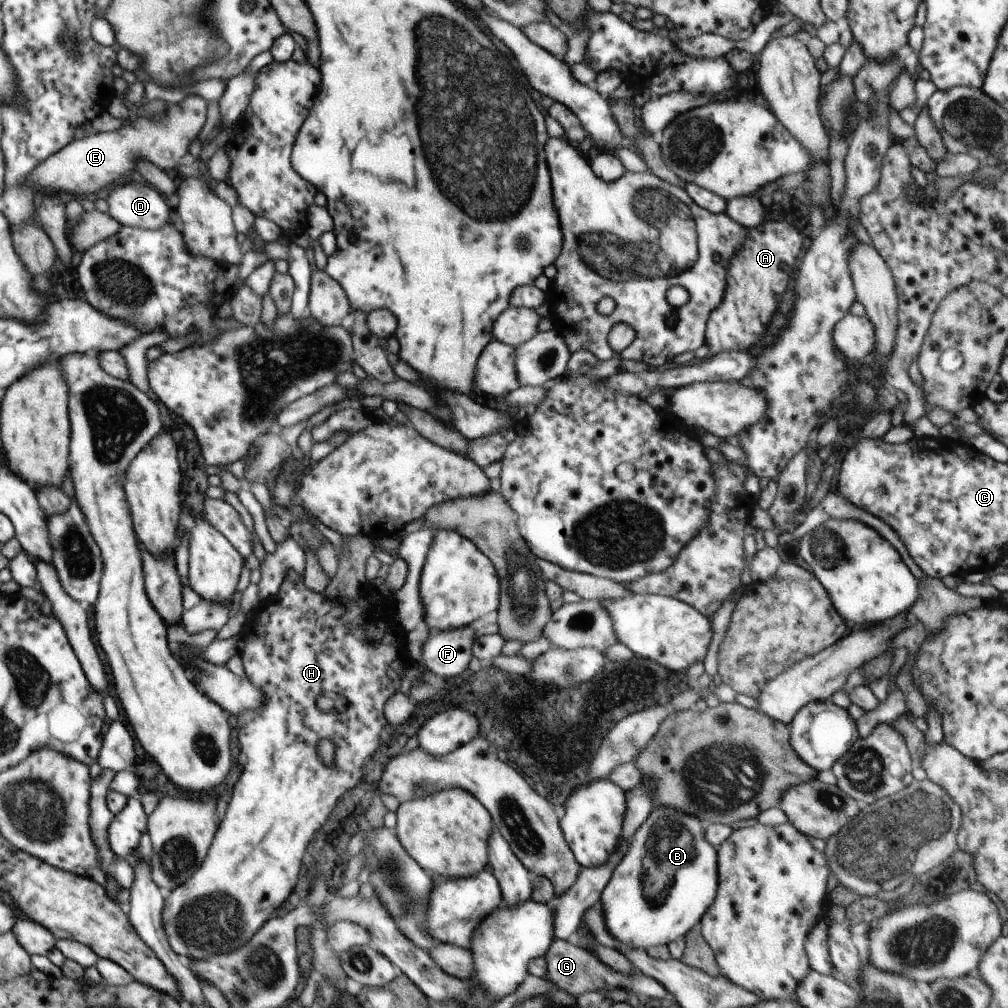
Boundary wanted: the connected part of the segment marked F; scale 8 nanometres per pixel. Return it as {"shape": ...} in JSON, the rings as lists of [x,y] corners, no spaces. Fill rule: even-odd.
{"shape":[[[464,626],[456,630],[431,632],[423,645],[420,663],[443,679],[462,674],[472,660],[473,630],[472,626]]]}

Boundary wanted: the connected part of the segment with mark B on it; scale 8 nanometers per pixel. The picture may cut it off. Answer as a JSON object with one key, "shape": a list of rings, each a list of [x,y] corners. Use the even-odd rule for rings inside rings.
{"shape":[[[656,806],[644,824],[634,833],[622,862],[614,870],[608,886],[604,888],[600,896],[606,928],[614,940],[620,944],[628,944],[632,948],[646,950],[652,946],[667,945],[669,942],[685,936],[701,921],[706,910],[714,904],[716,892],[718,892],[718,850],[706,840],[705,829],[702,822],[696,816],[690,816],[686,812],[668,808],[668,806]],[[652,856],[656,860],[656,868],[648,868],[648,876],[654,876],[656,870],[666,876],[664,882],[644,882],[644,858]],[[674,882],[668,890],[664,890],[664,896],[658,896],[662,902],[652,904],[646,900],[642,892],[642,884],[668,884]]]}

